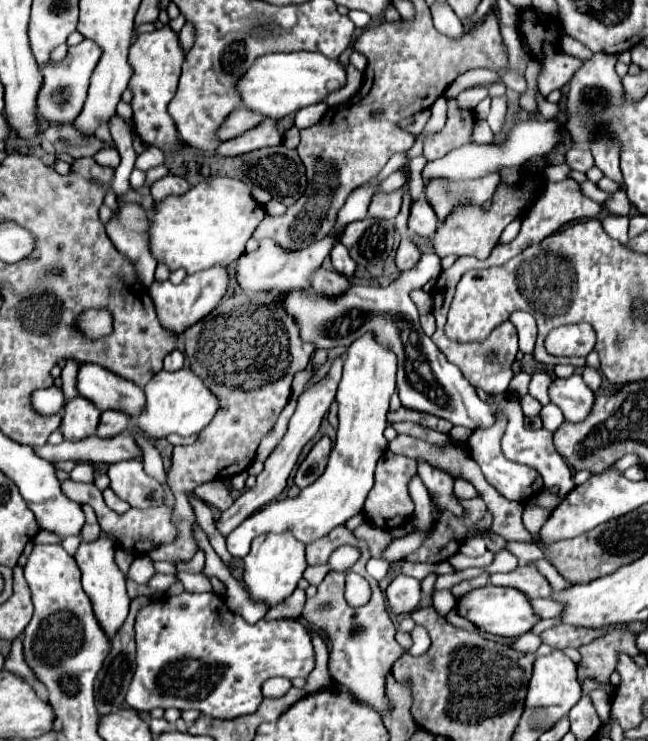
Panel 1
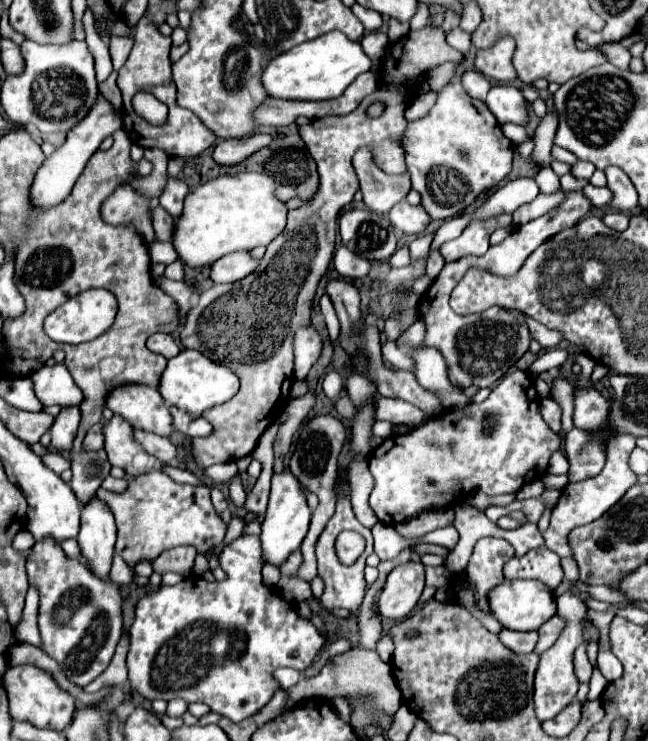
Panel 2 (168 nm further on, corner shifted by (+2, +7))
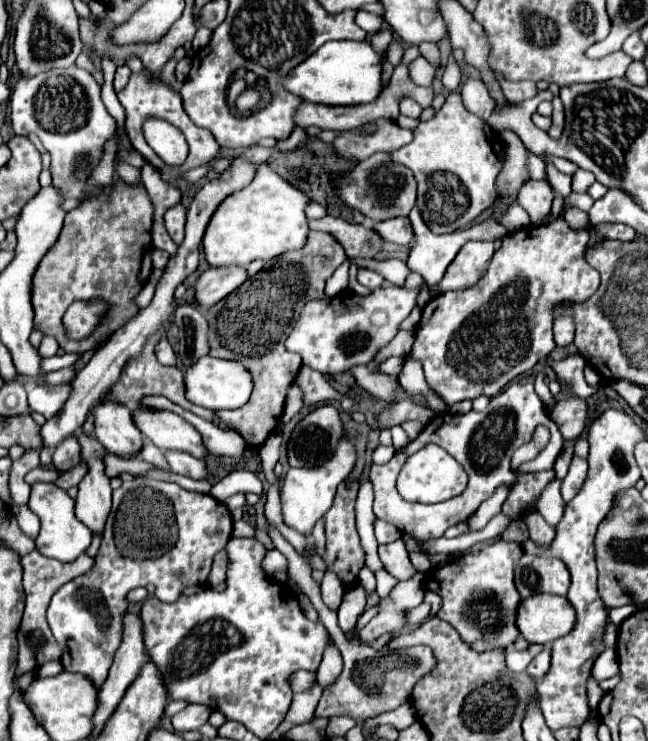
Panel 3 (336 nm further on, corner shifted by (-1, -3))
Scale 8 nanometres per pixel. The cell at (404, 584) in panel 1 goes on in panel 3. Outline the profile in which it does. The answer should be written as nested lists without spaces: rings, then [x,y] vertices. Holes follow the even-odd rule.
[[[415,574],[411,580],[399,582],[393,592],[381,600],[381,612],[359,632],[357,642],[369,646],[373,640],[377,640],[379,636],[387,634],[387,632],[399,632],[405,624],[403,612],[409,608],[415,608],[423,602],[423,594],[425,594],[425,574]]]

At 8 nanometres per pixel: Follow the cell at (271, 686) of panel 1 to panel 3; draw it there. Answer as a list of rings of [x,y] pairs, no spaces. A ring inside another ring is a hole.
[[[297,670],[291,674],[291,688],[293,688],[293,692],[305,692],[315,684],[315,680],[317,680],[315,672]]]

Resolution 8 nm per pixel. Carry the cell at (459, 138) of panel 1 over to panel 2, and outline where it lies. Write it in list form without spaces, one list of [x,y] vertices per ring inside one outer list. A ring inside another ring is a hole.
[[[448,84],[440,94],[432,110],[420,118],[408,124],[408,130],[402,138],[404,142],[404,154],[406,154],[406,164],[408,172],[412,176],[412,188],[420,192],[422,196],[422,206],[430,214],[432,220],[446,220],[462,212],[484,188],[498,186],[512,168],[512,142],[502,134],[500,122],[492,116],[488,106],[484,102],[472,100],[462,84]],[[460,152],[466,152],[468,156],[462,158]]]

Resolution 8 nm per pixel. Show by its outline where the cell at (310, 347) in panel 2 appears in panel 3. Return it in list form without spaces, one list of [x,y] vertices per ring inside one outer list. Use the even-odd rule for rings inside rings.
[[[383,286],[369,296],[357,296],[351,290],[343,290],[333,298],[315,298],[303,306],[285,346],[289,352],[301,354],[303,364],[321,374],[341,374],[359,364],[367,366],[373,362],[379,348],[387,346],[399,332],[399,324],[415,308],[417,294],[417,290]]]

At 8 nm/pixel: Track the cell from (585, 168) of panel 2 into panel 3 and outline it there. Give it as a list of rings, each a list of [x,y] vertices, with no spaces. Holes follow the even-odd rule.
[[[577,170],[573,174],[573,192],[585,192],[595,182],[595,176],[587,170]]]

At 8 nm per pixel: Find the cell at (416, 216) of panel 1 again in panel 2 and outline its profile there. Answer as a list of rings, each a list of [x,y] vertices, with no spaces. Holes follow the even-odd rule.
[[[406,200],[396,204],[396,208],[392,208],[388,216],[390,222],[404,234],[422,234],[430,224],[430,216],[428,212],[424,212],[424,206],[412,206]]]

